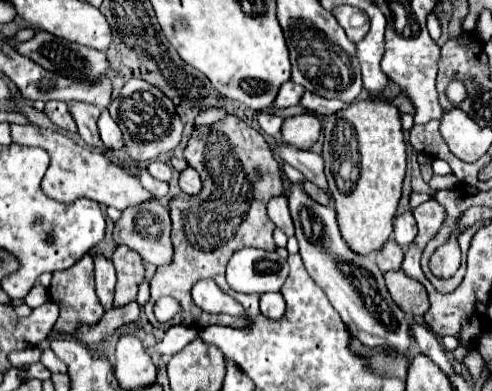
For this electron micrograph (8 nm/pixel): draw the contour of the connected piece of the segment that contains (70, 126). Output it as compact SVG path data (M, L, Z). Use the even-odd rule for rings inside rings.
M47 101L47 103L45 103L45 115L47 115L57 127L67 129L67 131L77 131L75 121L73 121L73 117L71 117L71 113L69 113L67 103L63 103L63 101Z

